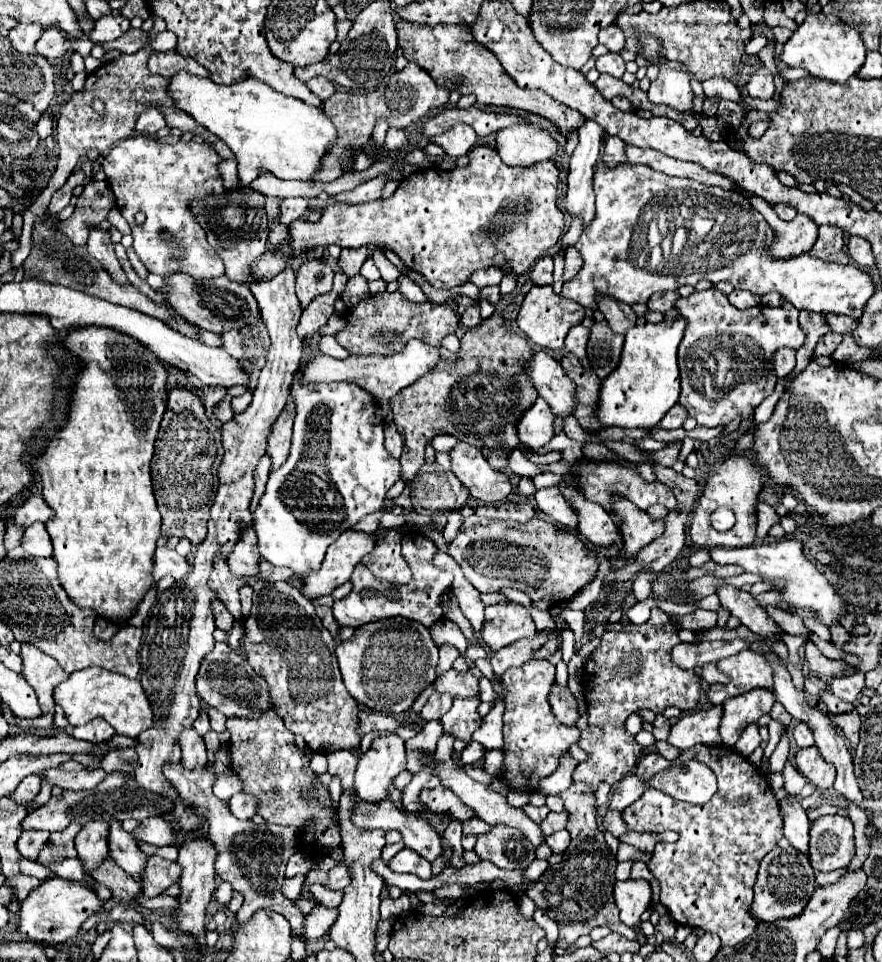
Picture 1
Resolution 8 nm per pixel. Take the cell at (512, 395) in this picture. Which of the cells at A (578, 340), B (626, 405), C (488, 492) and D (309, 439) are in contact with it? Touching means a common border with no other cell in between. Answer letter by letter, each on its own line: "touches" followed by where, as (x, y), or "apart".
A: apart
B: apart
C: touches (490, 465)
D: touches (399, 468)

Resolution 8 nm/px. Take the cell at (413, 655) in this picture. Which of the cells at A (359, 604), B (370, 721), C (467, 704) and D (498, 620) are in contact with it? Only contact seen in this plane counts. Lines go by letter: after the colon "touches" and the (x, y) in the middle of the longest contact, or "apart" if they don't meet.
A: touches (408, 619)
B: touches (379, 712)
C: apart
D: apart

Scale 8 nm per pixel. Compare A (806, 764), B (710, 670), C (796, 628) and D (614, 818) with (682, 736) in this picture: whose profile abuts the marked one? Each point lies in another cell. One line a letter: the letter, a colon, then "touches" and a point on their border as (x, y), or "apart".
A: apart
B: apart
C: apart
D: apart

